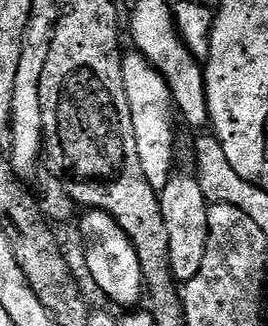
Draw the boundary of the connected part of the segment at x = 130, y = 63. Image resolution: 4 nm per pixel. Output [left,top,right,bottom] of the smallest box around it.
[123,51,177,191]

